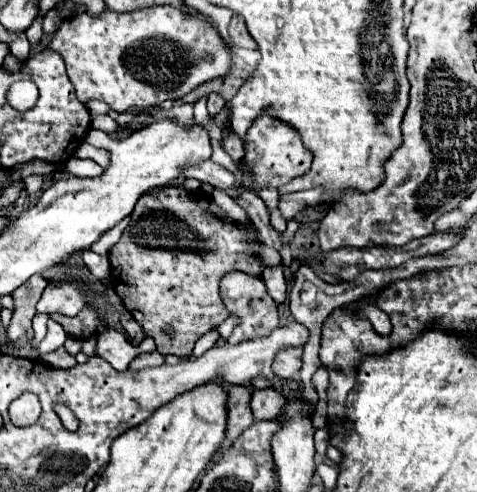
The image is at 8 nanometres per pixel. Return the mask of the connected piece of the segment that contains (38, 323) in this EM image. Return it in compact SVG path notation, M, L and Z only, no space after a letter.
M36 314L32 320L34 330L34 340L31 342L32 347L37 348L39 343L44 339L44 322L50 318L47 314Z

